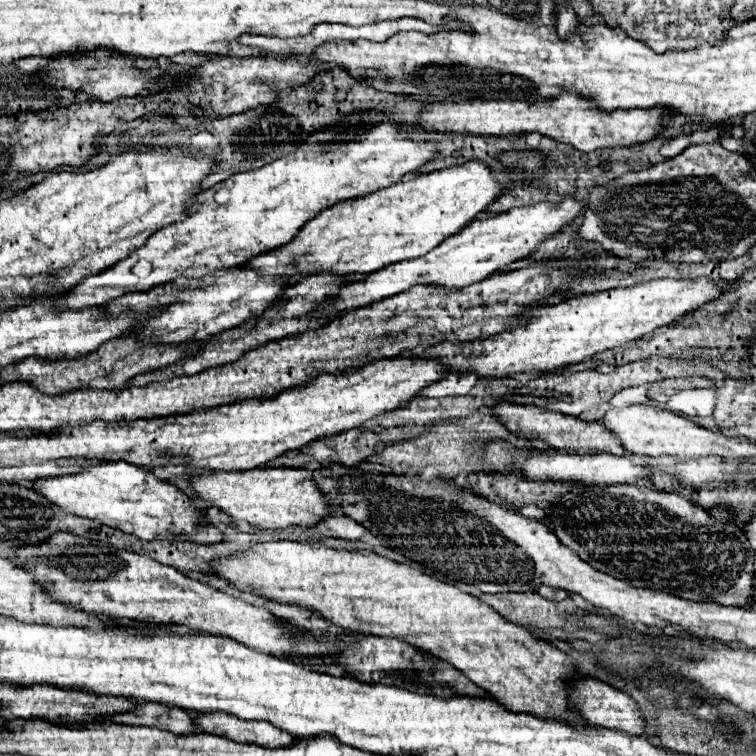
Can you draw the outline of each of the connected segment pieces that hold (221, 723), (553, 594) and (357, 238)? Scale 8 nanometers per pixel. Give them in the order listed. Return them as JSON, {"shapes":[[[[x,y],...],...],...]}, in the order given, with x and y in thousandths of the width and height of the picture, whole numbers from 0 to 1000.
{"shapes":[[[[280,942],[275,947],[265,944],[257,950],[257,958],[262,966],[299,974],[312,981],[336,981],[349,984],[352,989],[373,989],[389,981],[389,974],[381,968],[347,955],[347,952],[317,952],[312,947],[299,947],[296,942]]],[[[714,775],[712,783],[714,783],[722,794],[746,794],[746,791],[754,791],[751,783],[746,783],[746,780],[735,780],[735,778],[728,778],[728,775]]],[[[632,212],[569,230],[553,230],[537,241],[497,251],[489,259],[450,267],[423,280],[386,320],[344,336],[323,352],[341,357],[347,365],[362,368],[389,362],[407,365],[421,360],[442,365],[489,362],[519,347],[561,339],[587,315],[624,294],[659,262],[659,257],[661,246],[653,238],[653,228]]]]}

